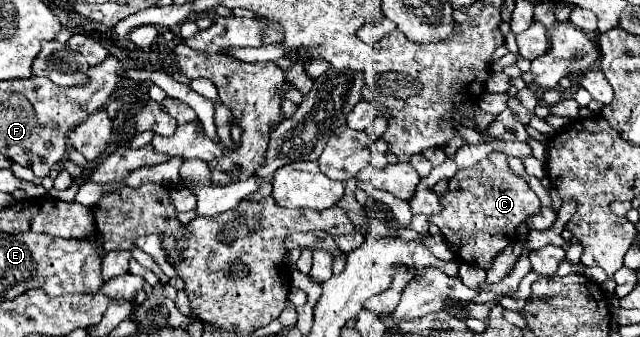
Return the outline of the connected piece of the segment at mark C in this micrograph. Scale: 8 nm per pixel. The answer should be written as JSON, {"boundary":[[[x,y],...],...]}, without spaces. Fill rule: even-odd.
{"boundary":[[[497,151],[469,169],[459,169],[451,179],[449,193],[445,193],[439,203],[443,207],[441,213],[431,215],[429,221],[439,227],[457,261],[473,263],[485,271],[489,271],[493,259],[501,255],[505,247],[519,241],[515,233],[517,227],[541,207],[539,197],[527,181],[509,169],[507,155]]]}

